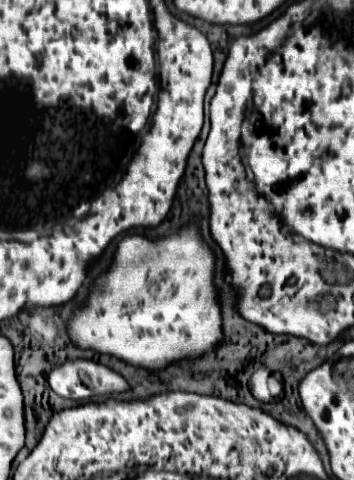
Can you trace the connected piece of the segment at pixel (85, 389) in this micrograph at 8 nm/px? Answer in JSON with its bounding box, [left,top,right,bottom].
[48,360,130,400]

